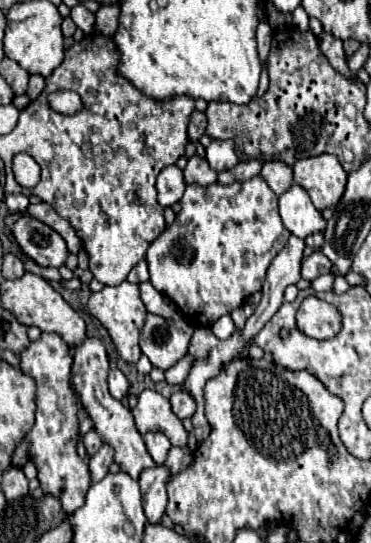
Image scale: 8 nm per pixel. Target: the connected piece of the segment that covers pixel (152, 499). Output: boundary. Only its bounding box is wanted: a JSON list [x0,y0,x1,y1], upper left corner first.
[138,466,168,524]

